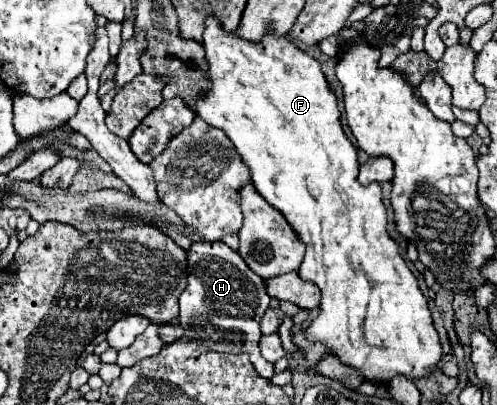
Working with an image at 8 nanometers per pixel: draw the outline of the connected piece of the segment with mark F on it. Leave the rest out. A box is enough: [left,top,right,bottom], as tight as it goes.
[195,17,443,387]

